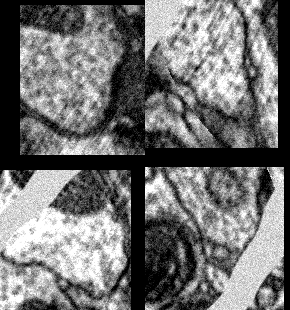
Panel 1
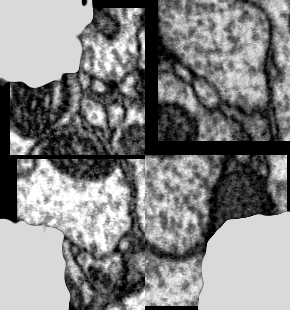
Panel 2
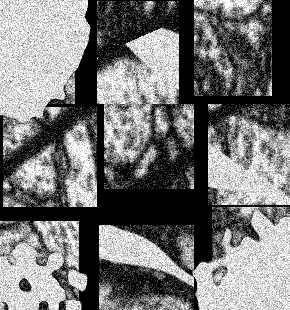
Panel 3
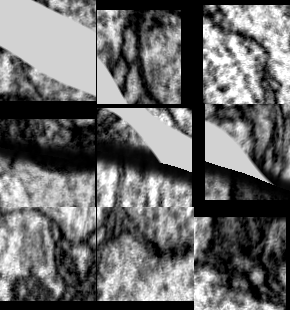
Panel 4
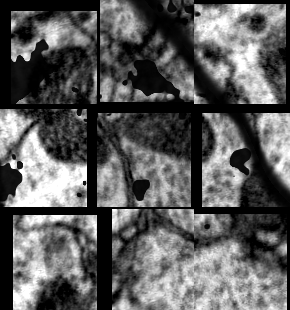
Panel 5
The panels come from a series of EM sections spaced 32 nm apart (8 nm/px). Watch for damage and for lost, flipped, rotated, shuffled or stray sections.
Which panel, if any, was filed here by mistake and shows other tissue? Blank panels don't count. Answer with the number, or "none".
none

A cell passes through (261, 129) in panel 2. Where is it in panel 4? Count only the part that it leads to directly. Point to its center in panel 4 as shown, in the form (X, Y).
(262, 114)

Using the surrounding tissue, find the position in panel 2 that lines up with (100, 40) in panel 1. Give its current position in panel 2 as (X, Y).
(196, 161)

